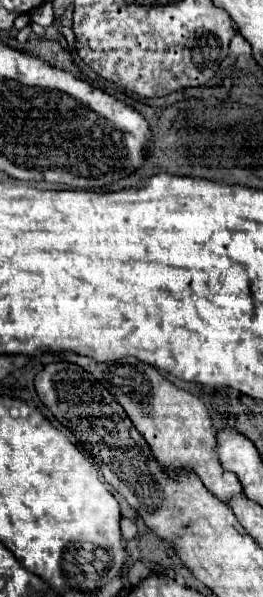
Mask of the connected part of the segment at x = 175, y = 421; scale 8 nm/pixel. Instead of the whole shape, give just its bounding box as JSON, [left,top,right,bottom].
[60,352,242,502]

